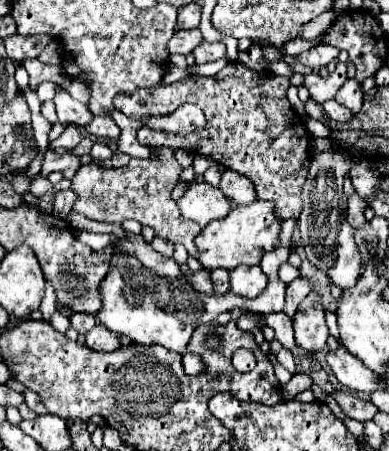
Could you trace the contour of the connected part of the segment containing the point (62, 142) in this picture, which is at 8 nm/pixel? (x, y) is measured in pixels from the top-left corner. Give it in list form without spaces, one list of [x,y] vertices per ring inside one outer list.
[[[68,124],[66,128],[64,128],[64,132],[60,134],[60,138],[56,138],[50,146],[52,148],[58,148],[58,146],[62,146],[62,148],[66,148],[66,150],[70,150],[70,148],[74,148],[74,146],[78,146],[78,142],[82,140],[82,134],[80,134],[80,128],[78,126],[74,126],[74,124]]]

